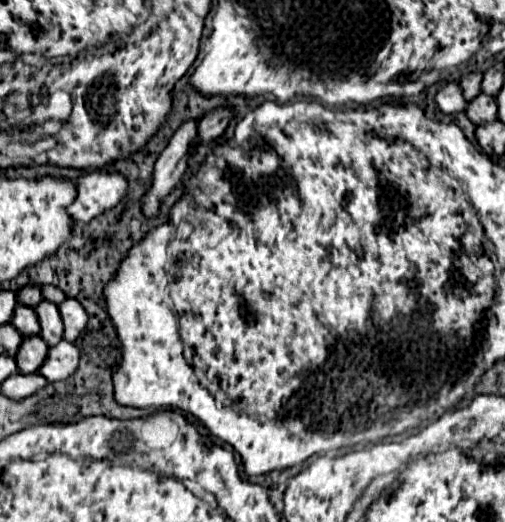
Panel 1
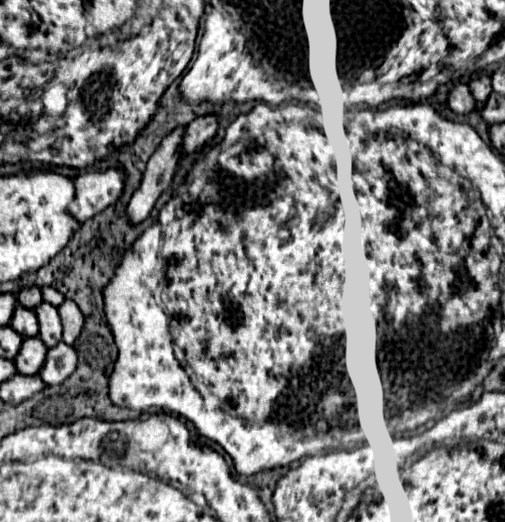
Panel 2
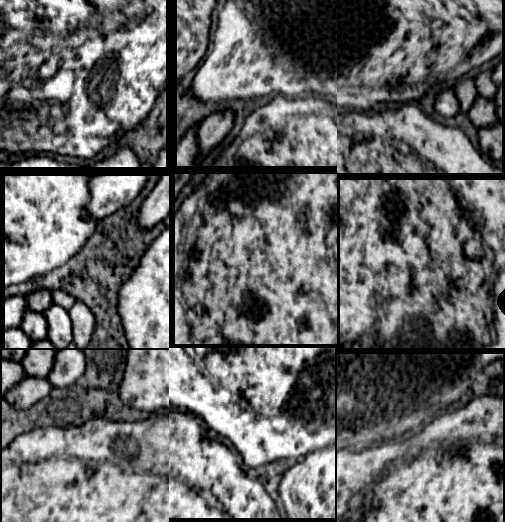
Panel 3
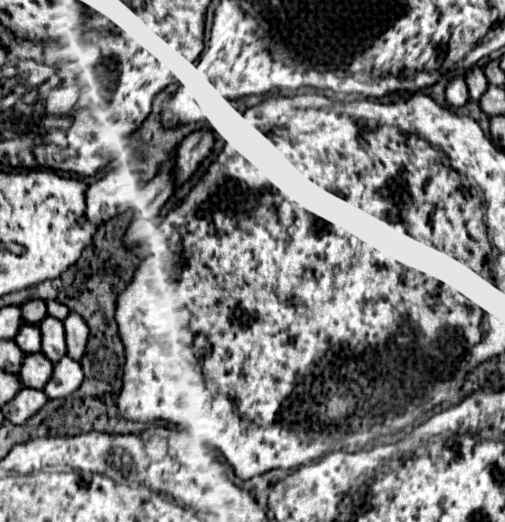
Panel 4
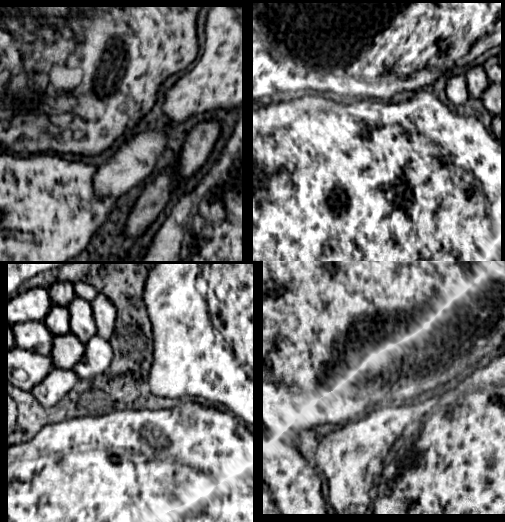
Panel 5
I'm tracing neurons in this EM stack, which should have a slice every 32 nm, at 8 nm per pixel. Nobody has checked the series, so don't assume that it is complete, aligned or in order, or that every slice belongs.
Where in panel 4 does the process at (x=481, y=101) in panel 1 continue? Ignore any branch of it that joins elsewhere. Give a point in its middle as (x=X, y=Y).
(x=495, y=103)

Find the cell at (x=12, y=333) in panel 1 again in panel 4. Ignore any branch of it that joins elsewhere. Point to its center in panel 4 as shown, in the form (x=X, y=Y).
(x=8, y=357)

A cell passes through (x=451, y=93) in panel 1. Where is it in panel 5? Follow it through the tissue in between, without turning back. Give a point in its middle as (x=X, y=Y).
(x=457, y=88)

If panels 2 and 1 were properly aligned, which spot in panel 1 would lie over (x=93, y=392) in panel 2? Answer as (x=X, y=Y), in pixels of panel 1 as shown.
(x=100, y=391)

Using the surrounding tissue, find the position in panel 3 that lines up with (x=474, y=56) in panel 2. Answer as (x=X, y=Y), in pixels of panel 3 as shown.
(x=459, y=57)

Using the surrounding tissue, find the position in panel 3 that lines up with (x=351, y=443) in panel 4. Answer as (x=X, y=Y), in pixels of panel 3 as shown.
(x=358, y=440)

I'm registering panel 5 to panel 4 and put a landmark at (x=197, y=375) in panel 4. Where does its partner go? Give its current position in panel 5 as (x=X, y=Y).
(x=229, y=359)

